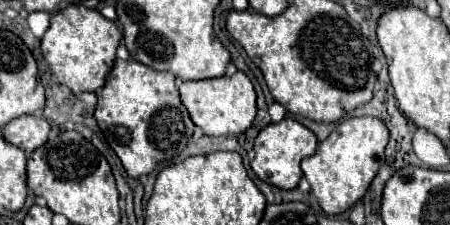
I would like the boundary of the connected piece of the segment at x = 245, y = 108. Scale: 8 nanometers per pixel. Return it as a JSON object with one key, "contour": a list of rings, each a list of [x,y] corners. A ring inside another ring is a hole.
{"contour":[[[236,71],[234,75],[224,75],[220,79],[204,79],[204,81],[184,81],[180,83],[180,97],[186,109],[190,111],[192,121],[206,133],[216,137],[238,137],[248,131],[256,117],[256,91],[252,81]]]}

